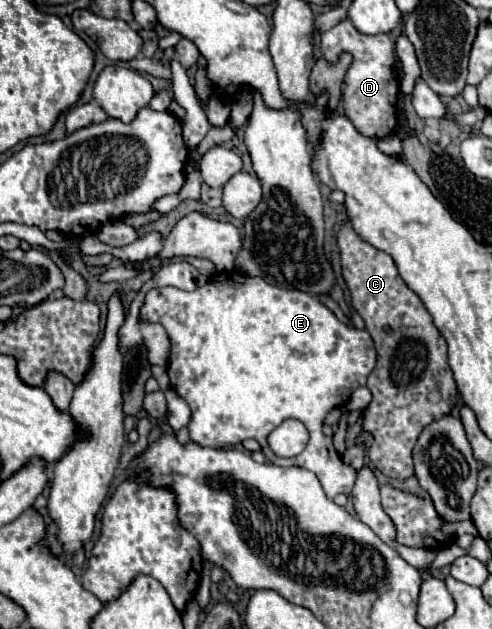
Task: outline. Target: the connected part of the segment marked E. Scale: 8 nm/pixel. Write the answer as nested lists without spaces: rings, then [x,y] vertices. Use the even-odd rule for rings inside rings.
[[[231,271],[231,273],[217,273],[209,279],[211,283],[205,283],[203,287],[197,287],[197,291],[181,291],[181,289],[175,289],[175,287],[157,287],[157,289],[151,289],[147,295],[145,295],[145,301],[143,301],[143,307],[139,311],[139,317],[141,321],[145,323],[161,323],[171,339],[171,359],[169,359],[169,365],[167,365],[167,371],[169,371],[169,379],[171,379],[171,389],[175,389],[177,393],[181,393],[181,397],[187,401],[189,409],[191,409],[191,419],[189,419],[189,437],[193,443],[201,445],[201,447],[213,447],[213,449],[225,449],[225,447],[231,447],[231,445],[239,445],[243,443],[245,439],[255,439],[261,443],[263,447],[263,453],[265,457],[273,463],[273,465],[279,465],[279,467],[303,467],[303,469],[309,469],[317,475],[317,479],[321,481],[323,485],[323,491],[329,499],[333,499],[335,495],[339,493],[345,493],[349,495],[351,493],[351,487],[355,483],[355,469],[353,467],[347,467],[339,453],[335,451],[333,447],[333,441],[329,437],[323,435],[321,427],[323,427],[323,419],[325,415],[333,409],[333,407],[339,407],[343,405],[345,401],[349,401],[351,393],[365,385],[369,373],[373,371],[375,367],[375,359],[377,359],[377,353],[375,353],[375,347],[373,347],[373,341],[369,337],[367,331],[359,331],[359,329],[353,329],[353,327],[347,327],[345,323],[341,323],[317,297],[309,295],[309,293],[303,293],[303,291],[289,291],[289,289],[279,289],[279,287],[273,287],[269,283],[265,283],[263,279],[257,279],[257,277],[249,277],[249,275],[241,275],[239,271]],[[285,419],[299,419],[301,423],[305,423],[311,439],[305,447],[303,453],[295,455],[295,457],[277,457],[271,447],[267,445],[267,435],[275,429],[275,421],[285,421]]]

